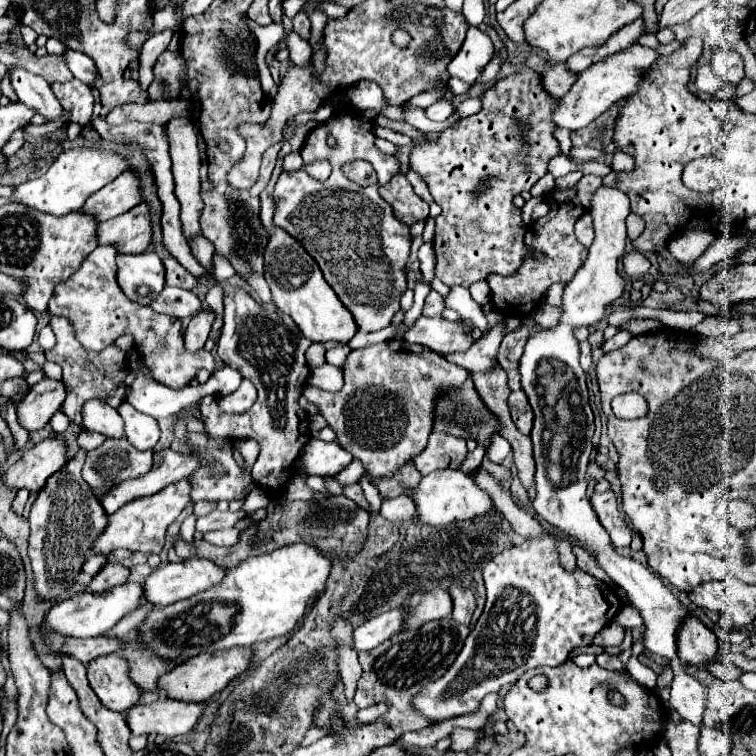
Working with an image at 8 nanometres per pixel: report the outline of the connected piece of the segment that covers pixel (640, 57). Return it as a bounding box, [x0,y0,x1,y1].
[552,43,658,131]

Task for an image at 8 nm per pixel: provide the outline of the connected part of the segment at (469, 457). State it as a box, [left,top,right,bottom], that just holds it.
[460,445,484,473]

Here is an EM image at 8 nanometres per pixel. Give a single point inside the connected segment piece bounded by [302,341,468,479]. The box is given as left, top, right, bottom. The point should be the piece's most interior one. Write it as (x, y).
(383, 415)

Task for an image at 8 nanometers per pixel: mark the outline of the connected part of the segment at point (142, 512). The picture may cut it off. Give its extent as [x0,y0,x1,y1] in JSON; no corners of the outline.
[92,479,190,555]

